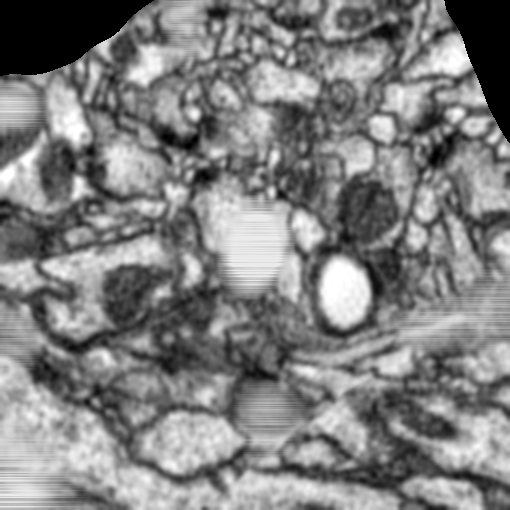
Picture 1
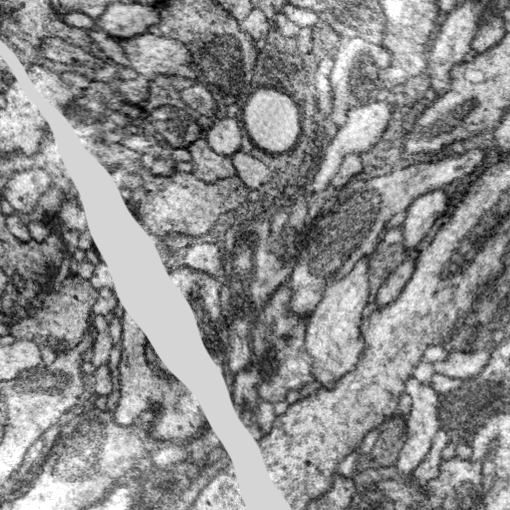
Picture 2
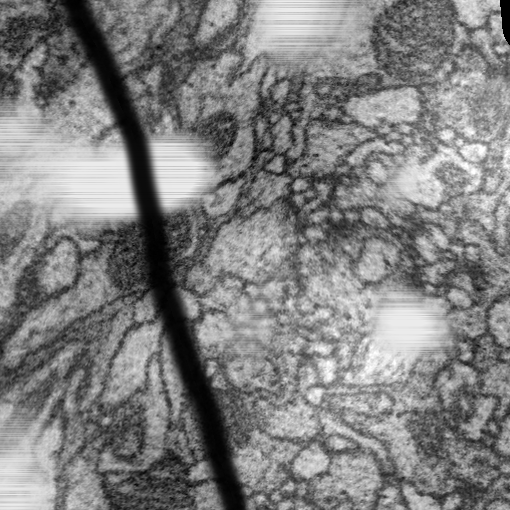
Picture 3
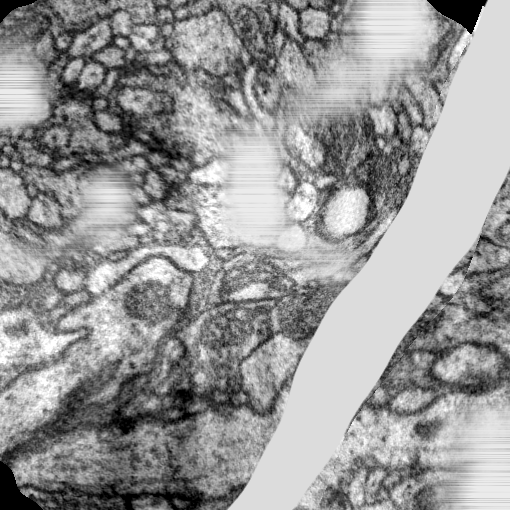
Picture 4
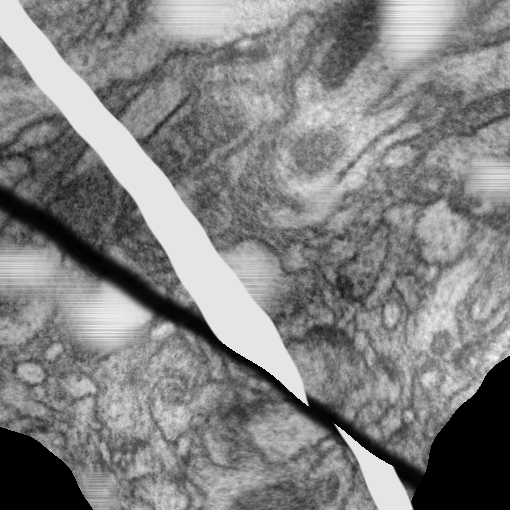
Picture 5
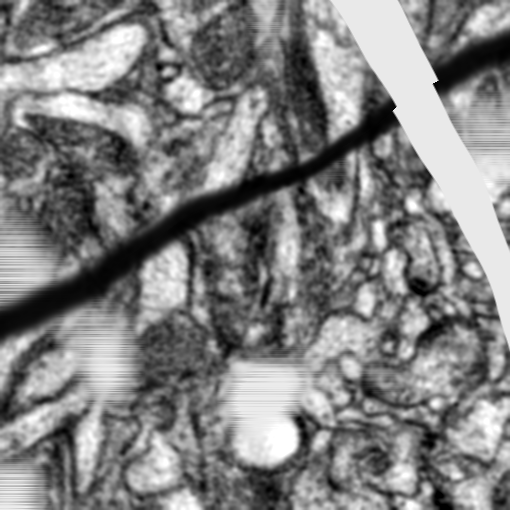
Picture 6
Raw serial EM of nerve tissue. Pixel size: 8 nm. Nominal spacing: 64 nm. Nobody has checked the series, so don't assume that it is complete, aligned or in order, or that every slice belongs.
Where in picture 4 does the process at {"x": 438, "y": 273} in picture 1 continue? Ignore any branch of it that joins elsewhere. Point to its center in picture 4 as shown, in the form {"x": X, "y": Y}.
{"x": 420, "y": 140}

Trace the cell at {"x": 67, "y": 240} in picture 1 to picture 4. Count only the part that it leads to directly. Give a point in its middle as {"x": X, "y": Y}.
{"x": 68, "y": 280}

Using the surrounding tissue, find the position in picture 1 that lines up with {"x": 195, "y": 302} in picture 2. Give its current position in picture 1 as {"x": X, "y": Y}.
{"x": 141, "y": 279}

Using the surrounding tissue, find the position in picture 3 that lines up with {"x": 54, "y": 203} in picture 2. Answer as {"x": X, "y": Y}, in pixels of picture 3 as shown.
{"x": 345, "y": 245}

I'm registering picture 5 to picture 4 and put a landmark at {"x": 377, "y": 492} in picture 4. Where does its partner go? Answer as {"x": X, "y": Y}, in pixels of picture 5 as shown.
{"x": 97, "y": 5}

